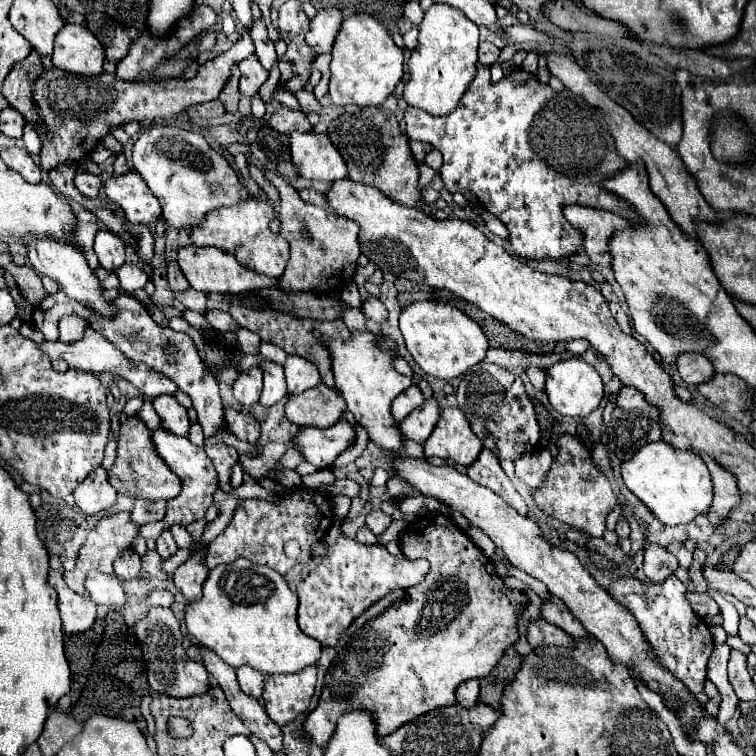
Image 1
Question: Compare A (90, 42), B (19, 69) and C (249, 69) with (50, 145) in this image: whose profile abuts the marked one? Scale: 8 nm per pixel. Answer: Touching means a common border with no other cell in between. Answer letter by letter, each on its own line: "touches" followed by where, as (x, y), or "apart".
A: touches (76, 73)
B: touches (33, 100)
C: touches (258, 60)

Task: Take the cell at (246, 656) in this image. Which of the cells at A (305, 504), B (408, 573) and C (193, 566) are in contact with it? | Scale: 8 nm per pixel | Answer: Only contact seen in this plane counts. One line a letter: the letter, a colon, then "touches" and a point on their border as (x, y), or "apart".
A: touches (252, 562)
B: touches (298, 623)
C: touches (202, 589)

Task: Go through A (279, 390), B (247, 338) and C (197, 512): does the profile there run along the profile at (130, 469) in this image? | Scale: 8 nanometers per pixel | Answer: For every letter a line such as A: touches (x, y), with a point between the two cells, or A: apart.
A: apart
B: apart
C: touches (168, 466)

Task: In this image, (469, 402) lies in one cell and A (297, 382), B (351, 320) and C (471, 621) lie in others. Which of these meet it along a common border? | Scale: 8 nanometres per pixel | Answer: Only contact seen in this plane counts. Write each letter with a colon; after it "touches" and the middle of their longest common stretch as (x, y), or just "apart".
A: apart
B: apart
C: apart

